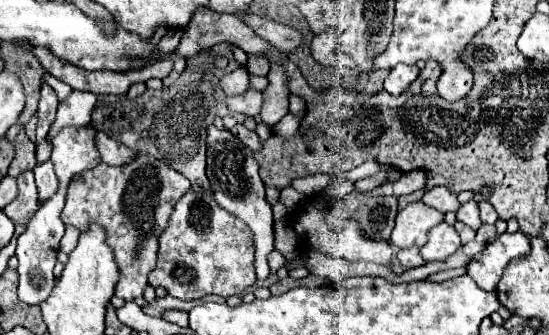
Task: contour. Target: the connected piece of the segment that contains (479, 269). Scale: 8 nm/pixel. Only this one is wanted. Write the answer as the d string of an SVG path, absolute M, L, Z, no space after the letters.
M522 231L502 233L466 265L466 275L470 275L474 281L480 281L482 289L494 291L506 265L516 257L526 257L528 253L530 239Z

